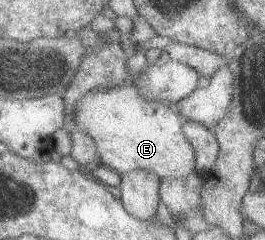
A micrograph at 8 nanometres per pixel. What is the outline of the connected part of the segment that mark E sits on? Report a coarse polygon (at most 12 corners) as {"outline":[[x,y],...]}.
{"outline":[[136,83],[81,99],[102,162],[162,179],[197,169],[186,117]]}

